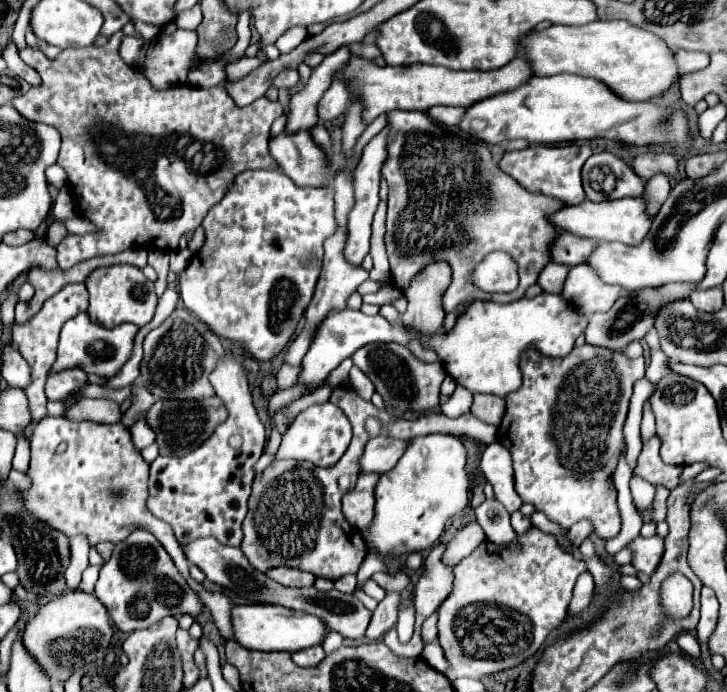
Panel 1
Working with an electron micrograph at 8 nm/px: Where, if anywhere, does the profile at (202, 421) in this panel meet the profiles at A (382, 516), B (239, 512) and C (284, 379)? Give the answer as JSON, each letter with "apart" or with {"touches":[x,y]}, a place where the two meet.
{"A":"apart","B":{"touches":[209,437]},"C":"apart"}

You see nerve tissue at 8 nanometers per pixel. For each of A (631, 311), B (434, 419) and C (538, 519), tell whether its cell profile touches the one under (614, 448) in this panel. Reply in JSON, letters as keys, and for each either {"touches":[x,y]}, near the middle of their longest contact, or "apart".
{"A":{"touches":[604,346]},"B":{"touches":[495,433]},"C":{"touches":[552,520]}}

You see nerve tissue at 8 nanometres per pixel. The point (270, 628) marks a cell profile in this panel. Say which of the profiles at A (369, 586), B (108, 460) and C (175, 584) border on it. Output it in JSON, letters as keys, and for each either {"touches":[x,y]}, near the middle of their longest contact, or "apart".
{"A":"apart","B":{"touches":[230,621]},"C":"apart"}

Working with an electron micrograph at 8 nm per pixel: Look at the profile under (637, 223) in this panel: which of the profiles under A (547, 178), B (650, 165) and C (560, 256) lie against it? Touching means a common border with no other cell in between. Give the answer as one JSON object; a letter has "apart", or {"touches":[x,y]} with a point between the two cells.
{"A":{"touches":[575,204]},"B":"apart","C":{"touches":[577,235]}}

